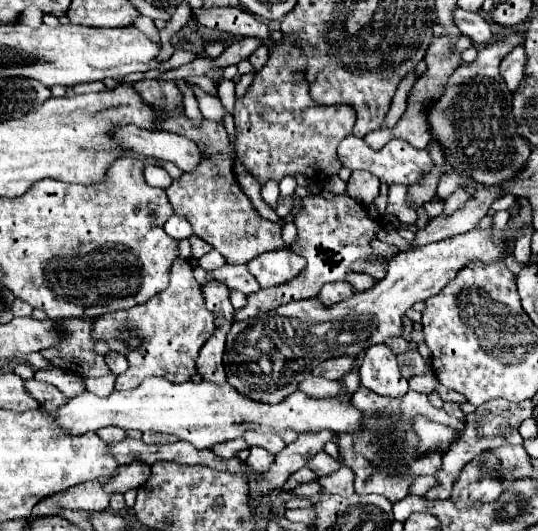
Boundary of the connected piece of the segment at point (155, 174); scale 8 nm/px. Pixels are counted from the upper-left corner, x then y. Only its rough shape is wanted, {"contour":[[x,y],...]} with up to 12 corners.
{"contour":[[145,167],[145,179],[155,187],[169,187],[172,178],[161,167]]}

